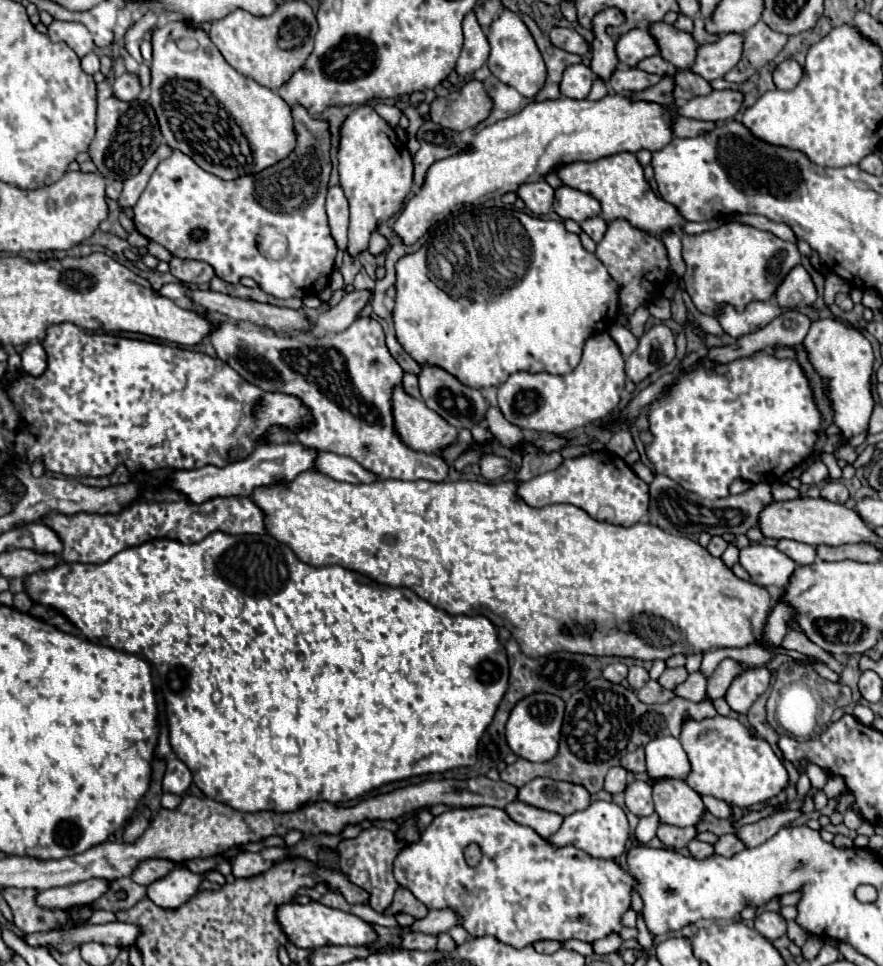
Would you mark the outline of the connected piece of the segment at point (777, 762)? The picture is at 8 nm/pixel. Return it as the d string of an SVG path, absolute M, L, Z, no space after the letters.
M716 714L714 718L694 720L686 716L680 724L678 740L692 766L686 784L698 794L710 794L744 808L764 804L770 798L776 798L788 786L788 772L780 756L764 738L752 734L738 718Z

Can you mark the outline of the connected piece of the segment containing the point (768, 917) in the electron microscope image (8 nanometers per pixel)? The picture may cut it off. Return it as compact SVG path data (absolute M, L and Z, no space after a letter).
M762 912L762 914L758 914L754 918L754 926L768 940L776 940L776 938L786 934L786 922L778 912Z

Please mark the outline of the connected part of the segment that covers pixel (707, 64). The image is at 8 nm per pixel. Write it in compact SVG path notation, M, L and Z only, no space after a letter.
M724 34L718 42L700 46L696 50L696 60L690 70L710 82L730 72L738 64L740 56L742 56L742 36Z

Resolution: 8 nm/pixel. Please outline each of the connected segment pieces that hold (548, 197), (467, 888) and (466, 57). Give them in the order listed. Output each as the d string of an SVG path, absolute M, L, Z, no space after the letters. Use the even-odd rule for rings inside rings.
M532 182L532 184L522 184L516 192L524 204L536 214L544 216L550 212L552 202L554 202L554 188L546 182Z
M456 808L442 812L422 832L420 842L404 846L394 862L396 882L408 888L428 908L454 908L462 916L462 926L472 936L496 936L514 948L524 948L538 940L584 940L594 942L610 932L620 932L622 914L630 908L630 890L634 878L612 860L596 860L574 846L554 848L532 828L520 826L500 808ZM476 842L482 850L482 860L476 868L464 862L464 850Z
M474 12L464 16L462 30L464 44L454 70L459 75L466 75L476 72L487 62L490 45L480 24L476 22Z

